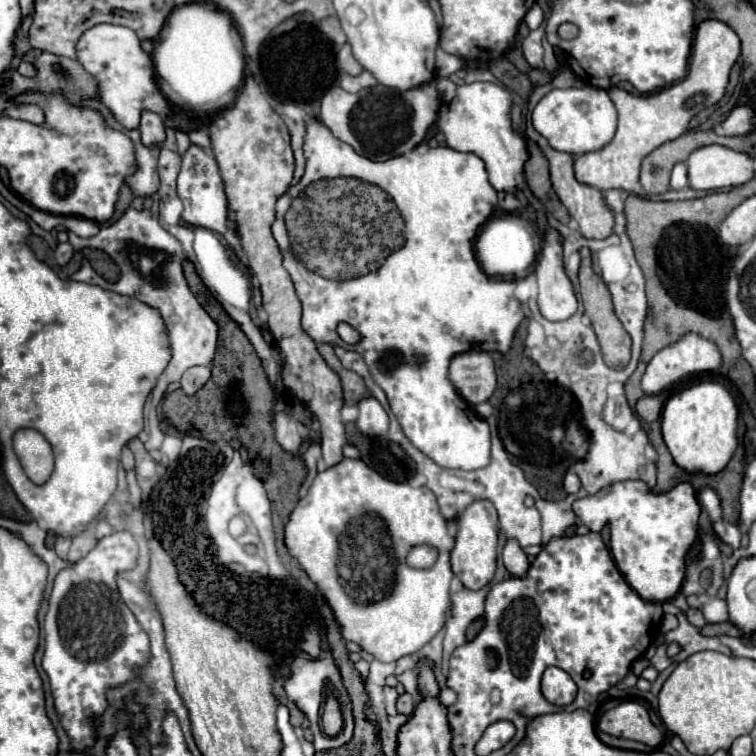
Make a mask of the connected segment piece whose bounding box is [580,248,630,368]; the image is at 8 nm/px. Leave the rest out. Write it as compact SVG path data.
M582 248L580 256L582 256L582 262L580 262L580 296L582 296L582 302L584 302L584 314L590 318L592 328L598 336L604 362L610 368L626 368L626 364L630 360L630 336L626 336L626 330L622 328L622 324L618 324L618 318L614 316L614 308L610 304L610 292L608 292L606 284L592 270L590 250Z

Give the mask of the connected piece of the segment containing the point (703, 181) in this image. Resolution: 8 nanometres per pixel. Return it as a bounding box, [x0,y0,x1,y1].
[686,146,754,190]

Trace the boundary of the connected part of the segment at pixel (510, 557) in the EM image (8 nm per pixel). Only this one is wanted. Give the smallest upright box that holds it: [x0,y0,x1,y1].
[502,540,530,578]

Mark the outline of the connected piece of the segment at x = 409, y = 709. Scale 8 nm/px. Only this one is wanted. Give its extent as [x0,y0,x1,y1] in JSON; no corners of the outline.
[396,694,414,714]

